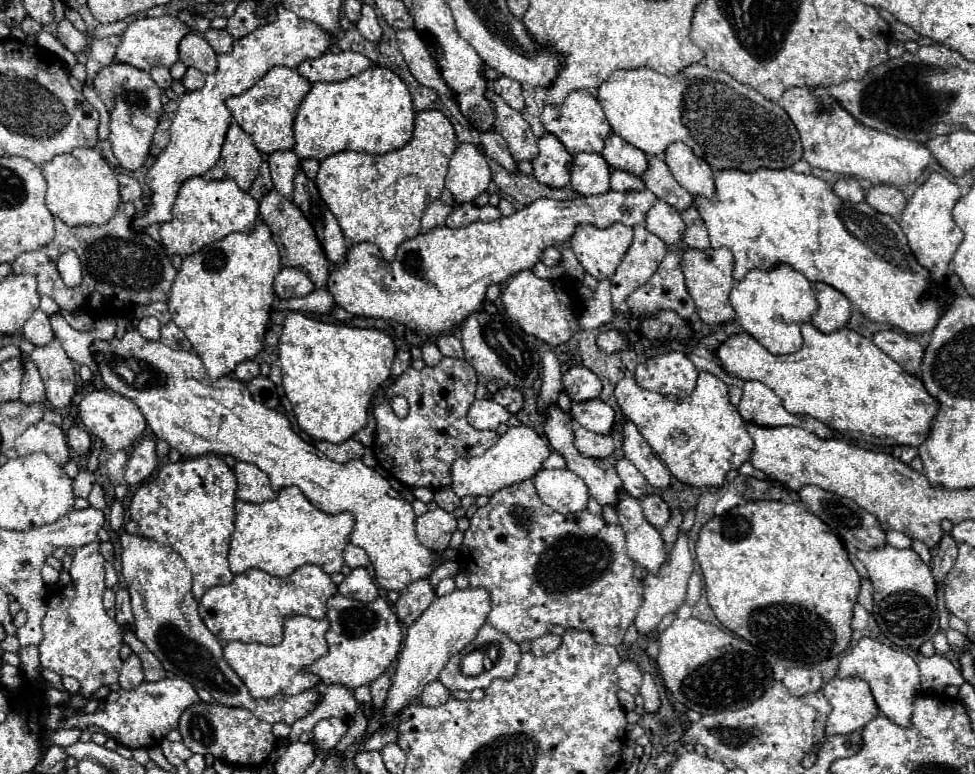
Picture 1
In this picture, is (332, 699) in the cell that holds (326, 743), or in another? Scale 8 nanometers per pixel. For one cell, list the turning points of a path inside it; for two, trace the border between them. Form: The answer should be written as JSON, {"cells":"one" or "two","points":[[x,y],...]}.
{"cells":"two","points":[[311,734],[315,725],[323,719],[340,717],[349,721]]}

